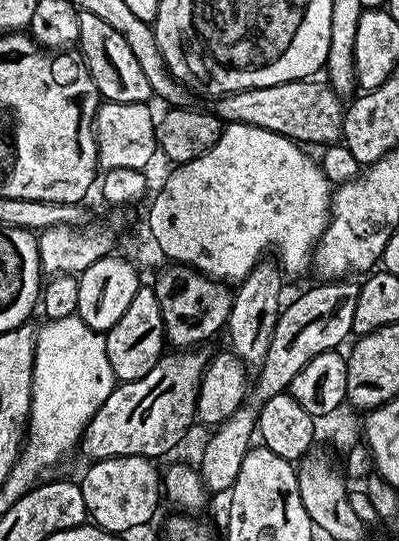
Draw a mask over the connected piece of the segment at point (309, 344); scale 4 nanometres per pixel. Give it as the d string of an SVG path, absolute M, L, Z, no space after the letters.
M333 279L317 283L298 298L283 307L278 316L268 353L258 367L256 380L251 383L246 398L232 416L223 419L216 432L207 440L201 454L198 471L209 493L228 492L238 476L243 456L252 446L257 431L260 409L273 396L285 393L300 369L304 368L313 356L321 352L335 350L353 333L352 317L356 312L356 299L359 296L359 283L345 279Z

